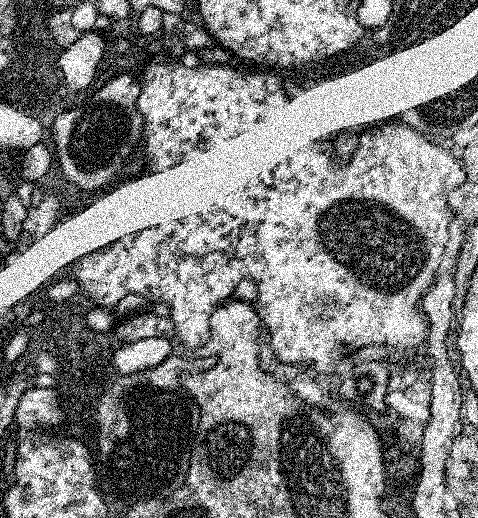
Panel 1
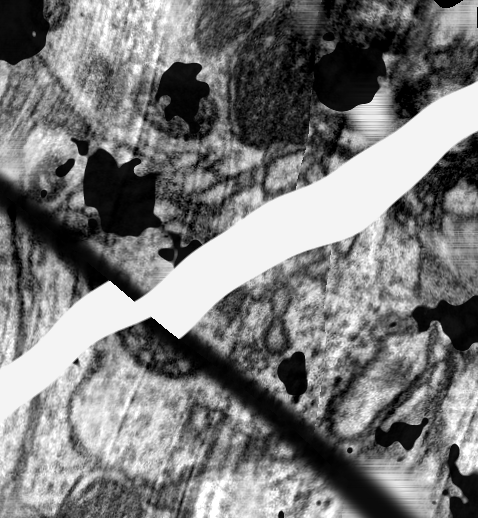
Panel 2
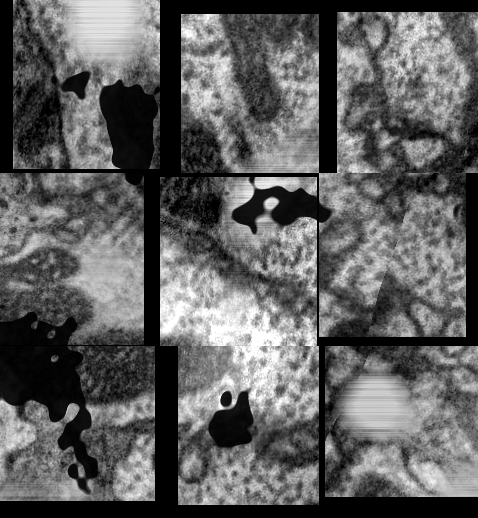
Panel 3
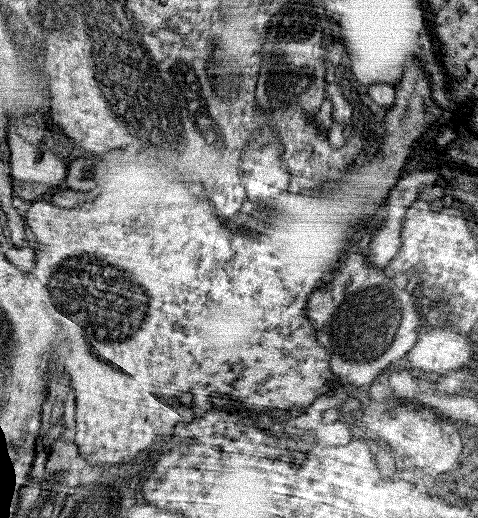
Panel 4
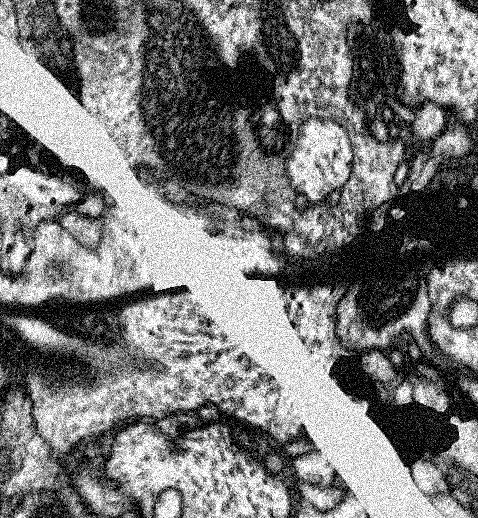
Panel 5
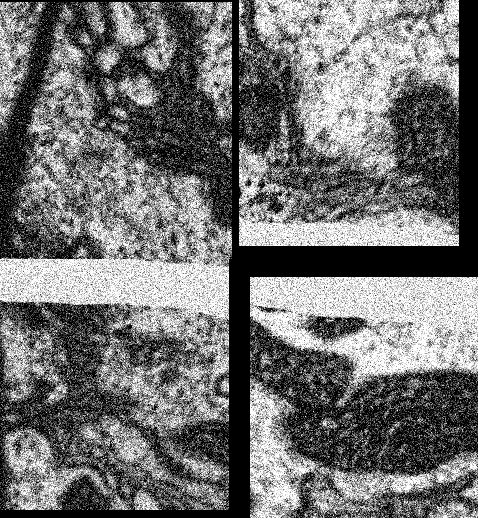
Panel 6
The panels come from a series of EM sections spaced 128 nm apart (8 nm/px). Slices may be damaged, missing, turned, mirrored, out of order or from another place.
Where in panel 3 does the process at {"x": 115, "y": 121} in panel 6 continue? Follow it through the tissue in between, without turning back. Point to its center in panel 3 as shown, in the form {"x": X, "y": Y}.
{"x": 369, "y": 185}

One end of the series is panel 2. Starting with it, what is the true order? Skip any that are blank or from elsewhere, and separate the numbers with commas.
2, 1, 4, 5, 3, 6

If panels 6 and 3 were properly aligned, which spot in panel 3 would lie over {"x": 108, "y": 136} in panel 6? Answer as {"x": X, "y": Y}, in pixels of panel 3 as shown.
{"x": 351, "y": 193}

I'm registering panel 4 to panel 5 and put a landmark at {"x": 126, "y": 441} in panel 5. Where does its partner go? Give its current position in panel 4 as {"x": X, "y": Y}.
{"x": 152, "y": 464}

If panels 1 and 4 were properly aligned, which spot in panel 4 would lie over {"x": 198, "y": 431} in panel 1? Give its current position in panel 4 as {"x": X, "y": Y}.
{"x": 246, "y": 90}

